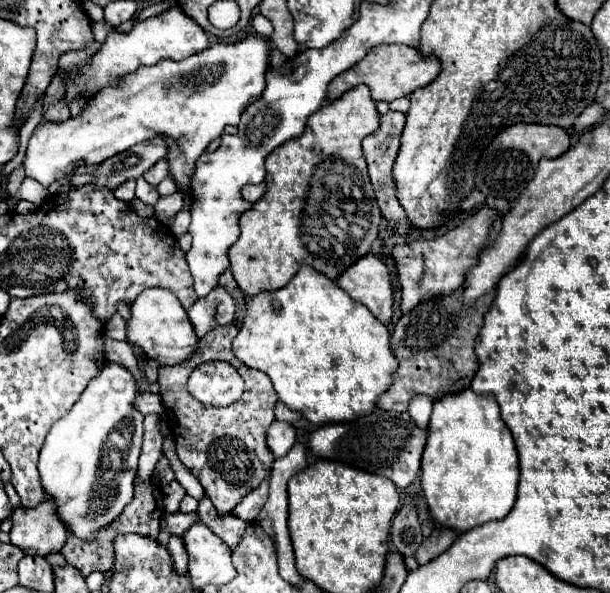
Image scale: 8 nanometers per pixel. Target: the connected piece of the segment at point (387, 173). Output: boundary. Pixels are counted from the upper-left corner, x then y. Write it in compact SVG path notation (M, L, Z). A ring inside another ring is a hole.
M389 111L389 113L379 117L379 129L373 135L367 135L363 139L363 151L365 151L367 165L369 165L369 177L373 181L373 189L375 197L377 197L377 203L379 203L379 209L381 209L381 215L387 221L397 225L395 233L399 233L399 235L419 231L417 227L413 227L409 223L403 207L399 205L399 199L397 199L397 193L395 193L395 181L393 181L393 163L395 163L395 157L397 157L397 151L399 151L399 139L401 139L401 133L403 133L403 125L405 125L405 115L399 113L399 111Z

